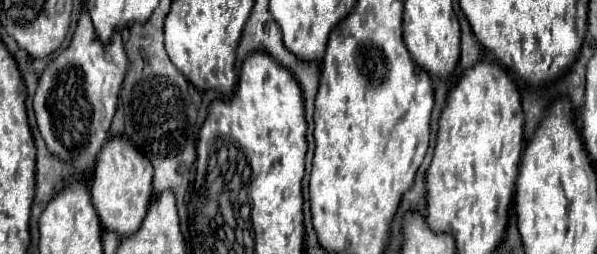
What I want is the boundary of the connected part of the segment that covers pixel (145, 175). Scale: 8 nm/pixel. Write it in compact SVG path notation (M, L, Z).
M117 135L103 145L91 181L91 199L103 229L111 229L121 237L129 237L139 229L153 193L151 179L153 179L151 161L147 161L147 157L143 157L129 139Z

